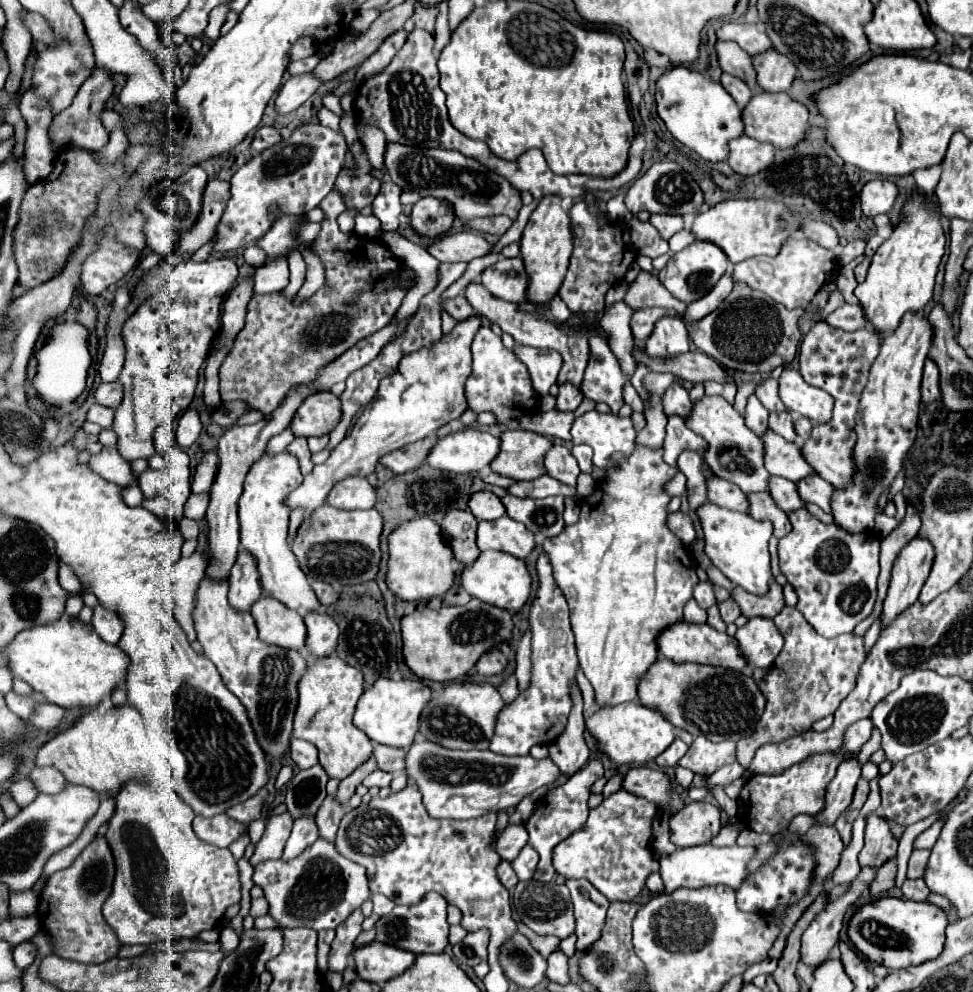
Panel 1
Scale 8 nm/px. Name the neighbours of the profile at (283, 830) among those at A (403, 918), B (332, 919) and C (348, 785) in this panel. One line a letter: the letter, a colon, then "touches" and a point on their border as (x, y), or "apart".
A: apart
B: touches (266, 859)
C: apart

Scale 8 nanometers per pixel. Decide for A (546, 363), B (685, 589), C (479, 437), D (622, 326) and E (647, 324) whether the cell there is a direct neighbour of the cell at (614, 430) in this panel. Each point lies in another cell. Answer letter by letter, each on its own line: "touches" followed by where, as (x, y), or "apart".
A: apart
B: touches (622, 456)
C: apart
D: apart
E: apart

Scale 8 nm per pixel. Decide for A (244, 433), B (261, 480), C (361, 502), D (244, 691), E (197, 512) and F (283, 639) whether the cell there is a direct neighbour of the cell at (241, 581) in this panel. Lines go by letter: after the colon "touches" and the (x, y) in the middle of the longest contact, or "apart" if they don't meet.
A: touches (233, 564)
B: touches (256, 569)
C: apart
D: touches (229, 602)
E: apart
F: touches (253, 602)

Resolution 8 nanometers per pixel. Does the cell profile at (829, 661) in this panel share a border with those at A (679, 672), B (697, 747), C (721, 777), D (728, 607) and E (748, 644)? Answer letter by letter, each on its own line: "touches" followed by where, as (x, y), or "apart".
A: touches (761, 714)
B: touches (735, 752)
C: touches (741, 764)
D: apart
E: touches (783, 641)

